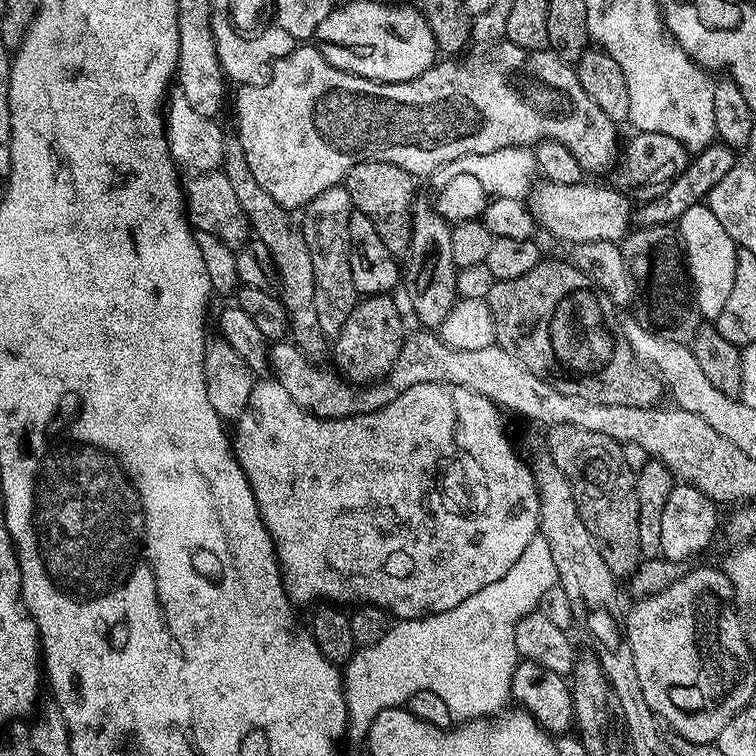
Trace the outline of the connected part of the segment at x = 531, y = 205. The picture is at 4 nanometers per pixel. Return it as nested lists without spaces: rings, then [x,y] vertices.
[[[537,183],[527,197],[527,208],[532,212],[534,220],[541,229],[544,227],[556,240],[565,240],[568,246],[595,240],[613,242],[623,240],[628,235],[634,220],[634,204],[624,197],[627,195],[623,191],[615,187],[603,188],[600,184],[588,183]]]

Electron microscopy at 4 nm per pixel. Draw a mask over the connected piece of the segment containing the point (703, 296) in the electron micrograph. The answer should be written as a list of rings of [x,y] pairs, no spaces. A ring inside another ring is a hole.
[[[704,202],[690,206],[690,210],[682,214],[678,221],[678,231],[688,261],[688,275],[692,278],[696,310],[705,321],[714,322],[718,314],[722,314],[722,306],[726,306],[726,298],[730,295],[738,246]]]

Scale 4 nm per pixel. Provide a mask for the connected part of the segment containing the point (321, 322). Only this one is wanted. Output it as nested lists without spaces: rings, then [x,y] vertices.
[[[343,183],[322,190],[302,209],[302,231],[314,272],[314,310],[318,314],[318,327],[328,338],[337,336],[358,298],[348,261],[348,222],[353,211],[352,199]]]

